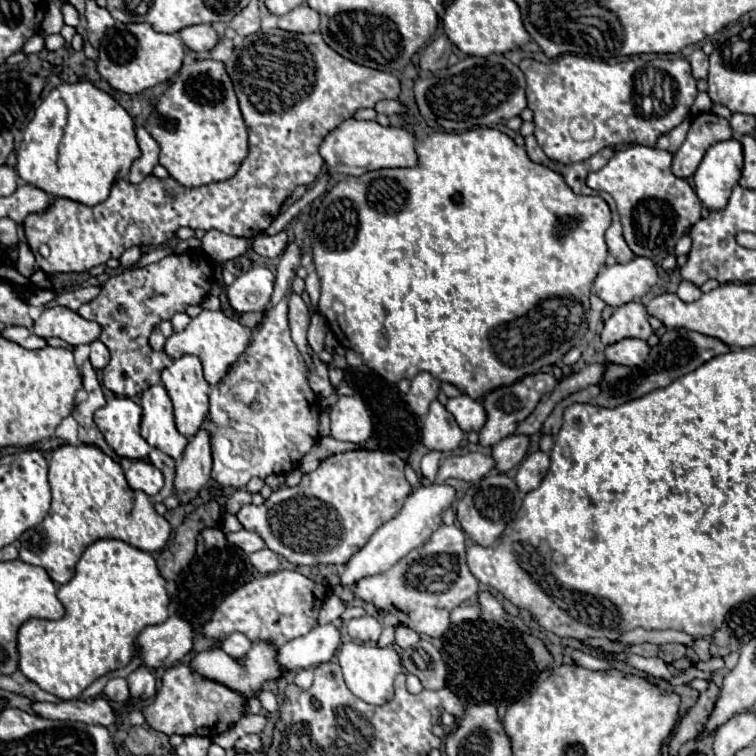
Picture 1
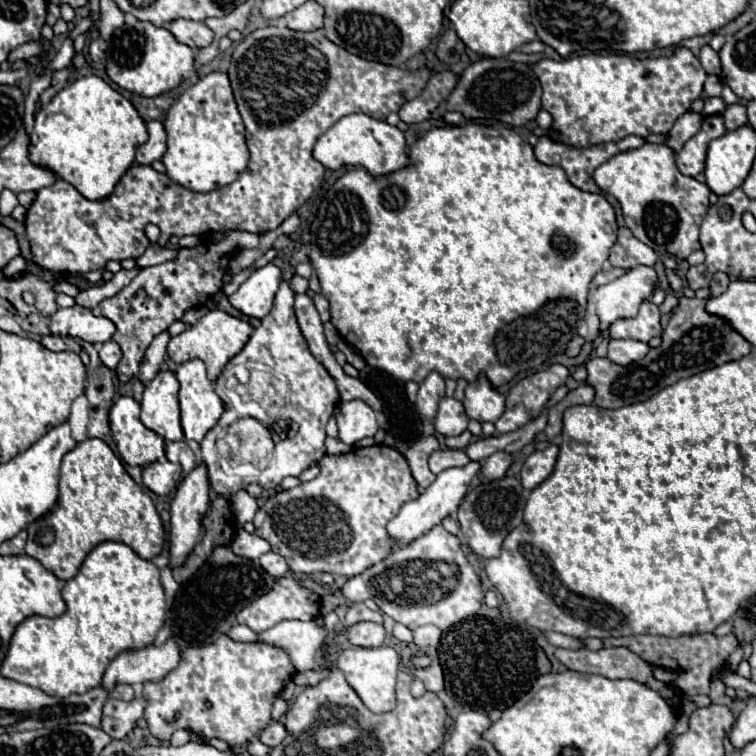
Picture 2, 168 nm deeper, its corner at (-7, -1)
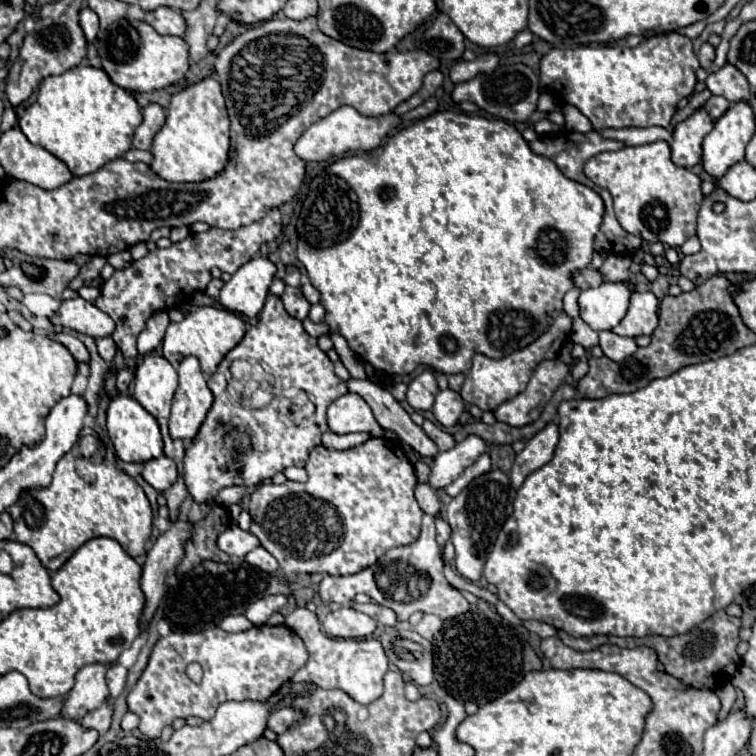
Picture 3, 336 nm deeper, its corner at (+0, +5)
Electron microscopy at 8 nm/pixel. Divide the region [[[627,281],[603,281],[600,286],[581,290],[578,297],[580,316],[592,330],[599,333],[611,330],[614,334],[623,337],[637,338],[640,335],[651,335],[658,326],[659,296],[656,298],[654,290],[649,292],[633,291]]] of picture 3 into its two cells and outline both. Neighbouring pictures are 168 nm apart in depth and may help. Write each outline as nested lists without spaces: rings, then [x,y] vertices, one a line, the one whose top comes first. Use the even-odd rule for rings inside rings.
[[[603,281],[600,286],[581,290],[578,305],[582,320],[596,333],[612,330],[628,312],[633,289],[627,281]]]
[[[633,291],[628,312],[611,332],[618,336],[637,338],[640,335],[651,335],[658,326],[659,296],[649,292]]]

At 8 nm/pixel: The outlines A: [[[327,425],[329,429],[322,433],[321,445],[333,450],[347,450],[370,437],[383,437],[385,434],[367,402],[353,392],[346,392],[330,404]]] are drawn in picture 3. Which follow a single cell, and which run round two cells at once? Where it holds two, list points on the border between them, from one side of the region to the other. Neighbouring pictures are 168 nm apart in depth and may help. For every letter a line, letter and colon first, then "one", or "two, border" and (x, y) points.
A: two, border (329, 429), (340, 434), (366, 432), (371, 436)

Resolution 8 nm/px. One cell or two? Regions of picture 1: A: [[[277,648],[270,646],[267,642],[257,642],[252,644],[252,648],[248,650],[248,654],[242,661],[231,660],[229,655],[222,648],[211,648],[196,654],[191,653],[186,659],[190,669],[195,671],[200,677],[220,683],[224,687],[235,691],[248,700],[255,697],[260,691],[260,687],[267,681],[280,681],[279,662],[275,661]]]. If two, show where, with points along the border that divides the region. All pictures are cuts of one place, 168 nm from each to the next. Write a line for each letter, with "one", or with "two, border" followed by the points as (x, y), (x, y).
A: one

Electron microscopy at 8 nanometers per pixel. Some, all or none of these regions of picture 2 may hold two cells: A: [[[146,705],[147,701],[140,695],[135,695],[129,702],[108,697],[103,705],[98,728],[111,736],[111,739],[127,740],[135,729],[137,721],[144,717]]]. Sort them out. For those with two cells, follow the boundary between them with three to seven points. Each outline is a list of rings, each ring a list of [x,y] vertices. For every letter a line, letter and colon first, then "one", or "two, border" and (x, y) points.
A: one

